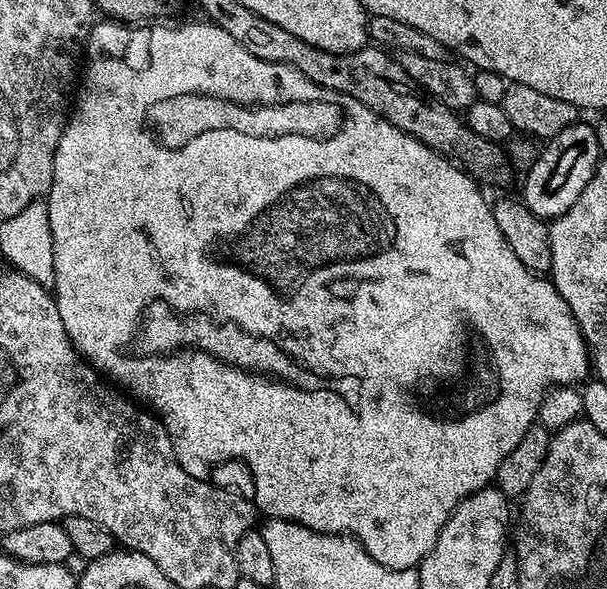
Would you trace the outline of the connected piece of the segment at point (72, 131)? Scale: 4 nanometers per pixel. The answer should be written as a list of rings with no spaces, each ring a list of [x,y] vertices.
[[[112,18],[102,21],[102,24],[101,21],[94,23],[89,31],[89,39],[85,42],[83,75],[75,92],[72,115],[66,119],[59,146],[55,150],[53,185],[47,197],[51,242],[55,250],[55,274],[51,291],[59,306],[59,318],[63,318],[63,330],[67,330],[69,341],[98,373],[104,374],[114,385],[122,384],[117,386],[124,389],[134,401],[148,405],[167,430],[175,450],[175,458],[183,466],[183,470],[191,474],[191,478],[209,480],[209,467],[212,464],[221,464],[224,460],[242,460],[249,467],[249,476],[253,479],[251,496],[258,513],[266,512],[266,517],[275,520],[293,520],[316,532],[352,536],[360,542],[363,550],[367,550],[367,554],[371,554],[371,558],[375,558],[375,562],[391,570],[417,568],[421,559],[435,546],[437,535],[443,530],[447,518],[451,518],[458,502],[475,494],[480,488],[490,487],[496,481],[499,462],[503,462],[503,458],[507,458],[507,454],[511,454],[511,450],[519,446],[519,438],[523,438],[523,434],[527,434],[527,430],[537,423],[537,411],[546,391],[554,386],[580,385],[590,375],[589,345],[585,343],[577,320],[570,314],[567,302],[563,302],[563,298],[557,293],[552,279],[529,272],[527,266],[523,266],[523,262],[515,258],[515,250],[507,246],[503,230],[495,226],[490,201],[485,201],[478,181],[454,161],[403,130],[391,126],[391,122],[375,114],[375,110],[367,110],[363,102],[355,102],[355,98],[327,90],[303,78],[303,74],[299,74],[299,70],[291,66],[263,62],[263,58],[247,54],[247,50],[243,50],[243,46],[239,46],[239,42],[235,42],[235,38],[227,34],[227,30],[219,30],[219,26],[208,22],[177,24],[172,28],[169,25],[172,23],[169,22],[134,26]]]

